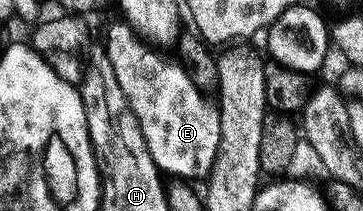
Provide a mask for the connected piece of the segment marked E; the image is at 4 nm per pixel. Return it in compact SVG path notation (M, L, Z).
M122 20L112 23L107 28L104 49L116 72L116 80L120 80L120 88L124 88L124 96L144 132L144 140L148 144L150 155L158 170L165 175L167 175L166 173L175 174L173 177L178 180L205 179L218 155L220 124L217 113L213 107L211 110L209 104L206 103L209 101L194 87L190 77L186 75L185 69L181 65L173 66L172 63L165 62L156 54L158 52L155 49L146 45L134 33L134 29Z

